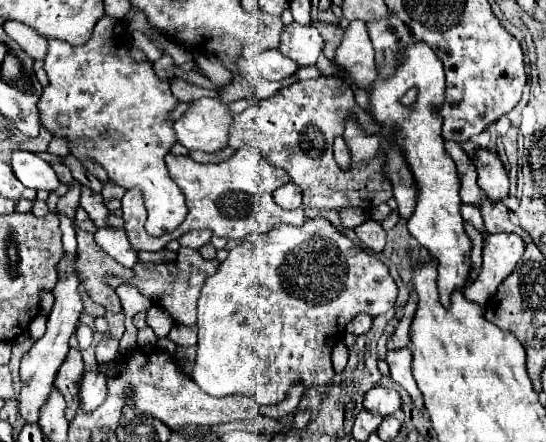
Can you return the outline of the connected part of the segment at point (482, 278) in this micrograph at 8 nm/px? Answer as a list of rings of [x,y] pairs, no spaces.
[[[490,234],[484,242],[484,252],[482,252],[482,268],[470,286],[464,288],[464,294],[468,300],[486,304],[490,296],[498,290],[502,280],[514,270],[518,260],[522,258],[526,250],[524,240],[518,234]]]

